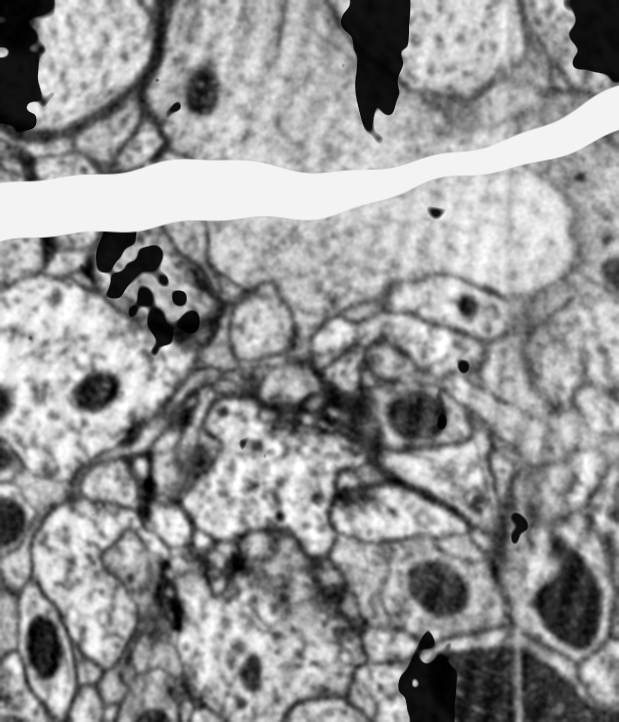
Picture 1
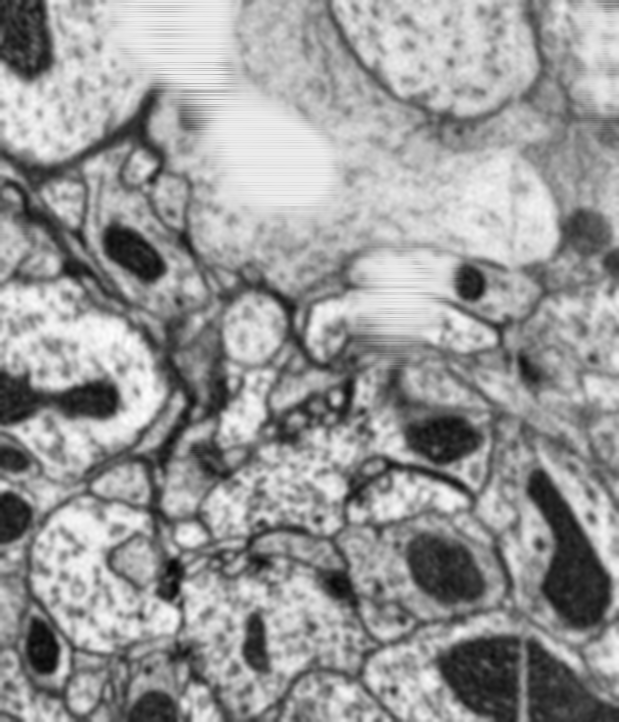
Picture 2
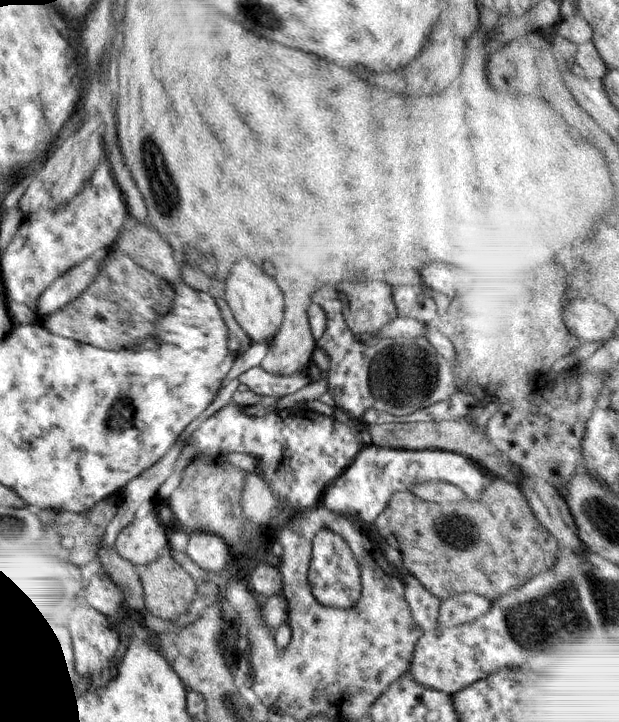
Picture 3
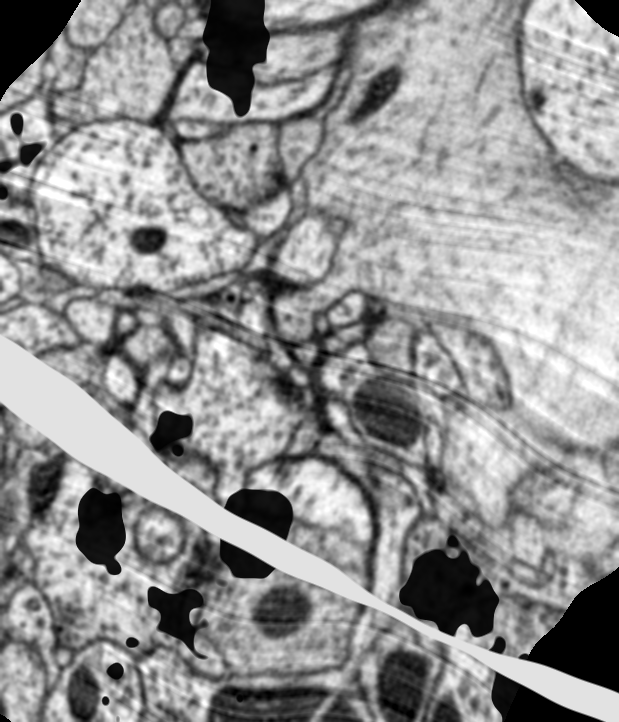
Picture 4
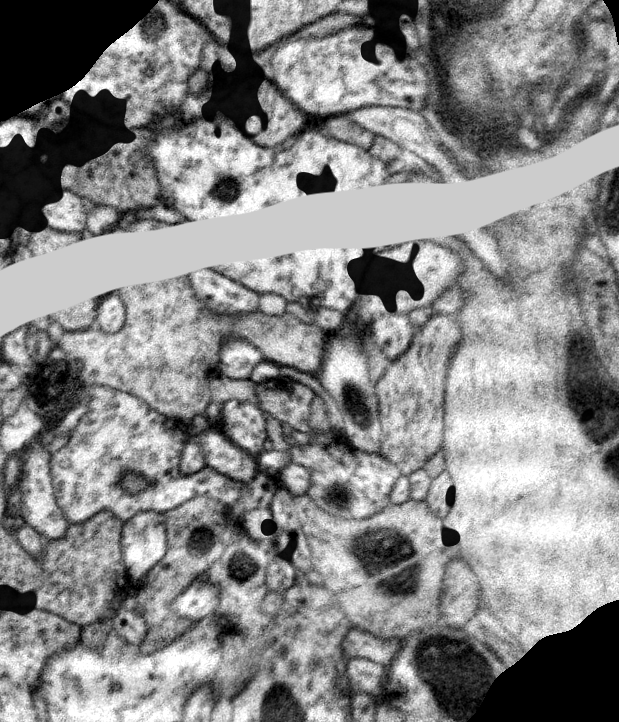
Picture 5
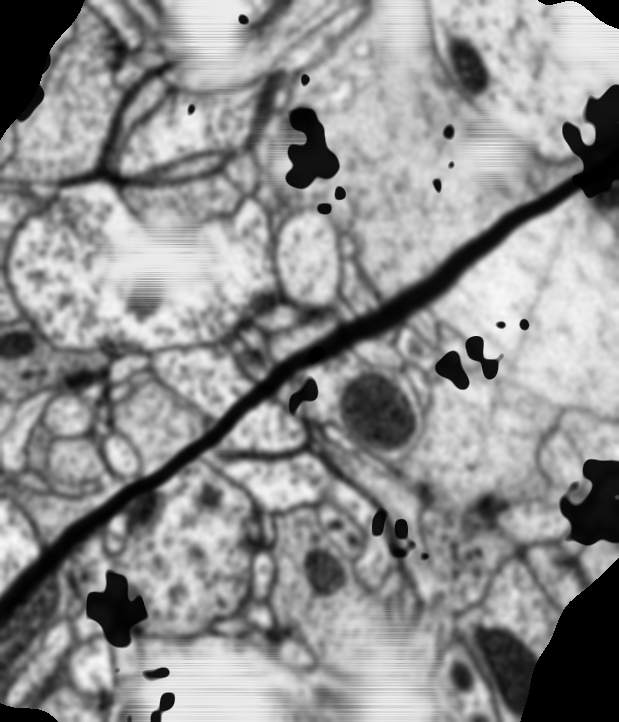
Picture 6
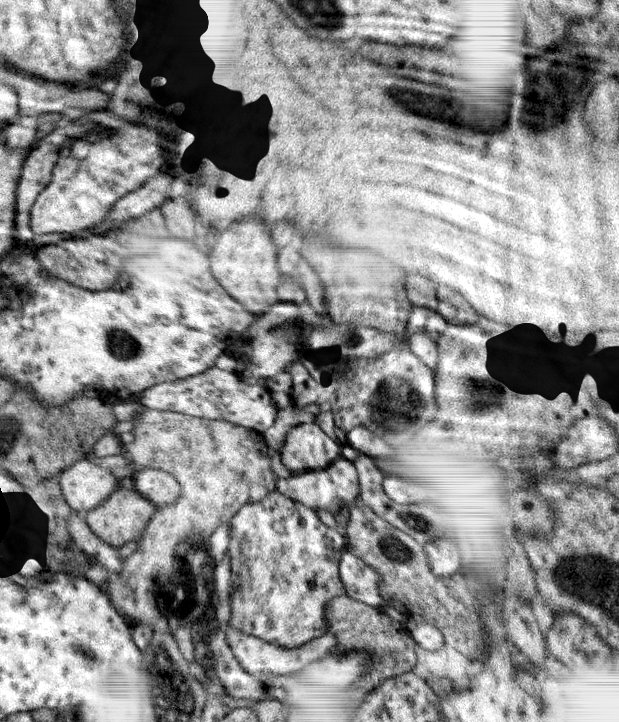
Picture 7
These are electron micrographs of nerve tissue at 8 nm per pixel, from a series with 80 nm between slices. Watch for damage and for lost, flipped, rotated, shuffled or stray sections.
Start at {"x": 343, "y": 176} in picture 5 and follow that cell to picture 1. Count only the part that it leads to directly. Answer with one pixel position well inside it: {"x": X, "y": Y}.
{"x": 56, "y": 370}

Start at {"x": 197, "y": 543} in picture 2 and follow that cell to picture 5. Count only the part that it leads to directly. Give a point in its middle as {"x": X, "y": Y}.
{"x": 110, "y": 315}

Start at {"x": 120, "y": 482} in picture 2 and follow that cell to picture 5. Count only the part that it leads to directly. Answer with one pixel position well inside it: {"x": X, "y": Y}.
{"x": 63, "y": 210}

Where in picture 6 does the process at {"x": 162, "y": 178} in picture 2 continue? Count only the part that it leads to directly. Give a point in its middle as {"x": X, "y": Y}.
{"x": 242, "y": 170}

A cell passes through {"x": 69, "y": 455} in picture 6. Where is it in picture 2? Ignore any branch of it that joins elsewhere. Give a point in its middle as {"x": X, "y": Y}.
{"x": 134, "y": 559}

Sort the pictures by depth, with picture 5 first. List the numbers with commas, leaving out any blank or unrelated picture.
5, 7, 6, 3, 4, 1, 2

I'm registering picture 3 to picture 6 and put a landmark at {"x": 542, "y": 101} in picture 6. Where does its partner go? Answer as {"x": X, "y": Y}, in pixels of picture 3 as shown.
{"x": 354, "y": 12}

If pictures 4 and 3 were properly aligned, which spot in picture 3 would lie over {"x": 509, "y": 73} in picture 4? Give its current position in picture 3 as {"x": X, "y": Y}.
{"x": 219, "y": 21}

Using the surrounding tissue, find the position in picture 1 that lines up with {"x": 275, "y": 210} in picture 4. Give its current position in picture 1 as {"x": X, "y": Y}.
{"x": 208, "y": 297}

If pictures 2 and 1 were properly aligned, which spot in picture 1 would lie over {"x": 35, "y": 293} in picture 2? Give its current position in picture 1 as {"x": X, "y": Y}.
{"x": 39, "y": 303}

